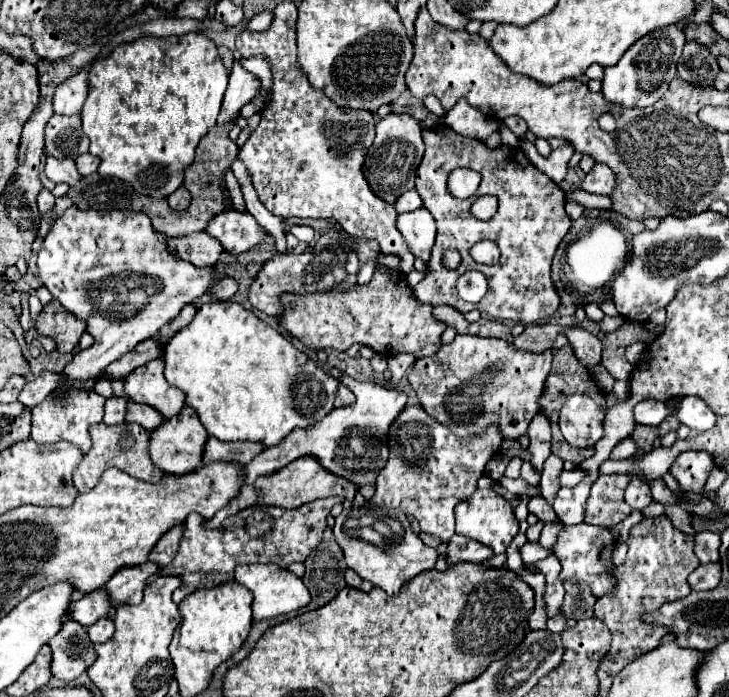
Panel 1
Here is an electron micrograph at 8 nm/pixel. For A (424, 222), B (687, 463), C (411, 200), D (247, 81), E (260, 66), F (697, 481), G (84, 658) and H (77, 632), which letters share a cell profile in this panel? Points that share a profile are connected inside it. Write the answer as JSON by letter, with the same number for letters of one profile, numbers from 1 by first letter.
{"A":1,"B":2,"C":3,"D":4,"E":5,"F":2,"G":6,"H":6}

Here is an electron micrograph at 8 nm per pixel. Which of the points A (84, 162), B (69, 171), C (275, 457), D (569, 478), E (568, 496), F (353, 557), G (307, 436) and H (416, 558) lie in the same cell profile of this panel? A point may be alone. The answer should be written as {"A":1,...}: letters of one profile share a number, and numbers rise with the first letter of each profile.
{"A":1,"B":2,"C":3,"D":4,"E":5,"F":6,"G":3,"H":6}

